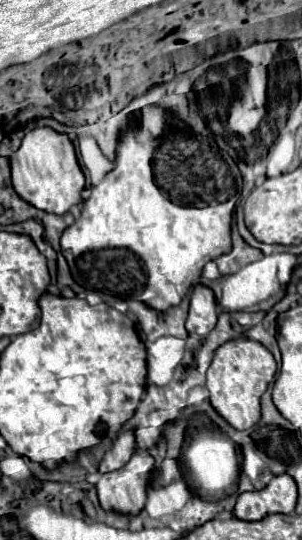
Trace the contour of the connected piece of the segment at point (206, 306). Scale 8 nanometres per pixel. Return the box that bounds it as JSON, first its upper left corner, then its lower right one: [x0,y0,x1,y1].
[186,284,218,336]

